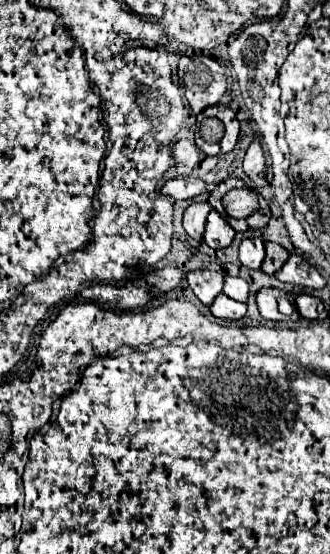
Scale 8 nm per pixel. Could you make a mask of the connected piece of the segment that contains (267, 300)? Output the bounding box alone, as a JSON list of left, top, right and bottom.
[257,288,299,322]

